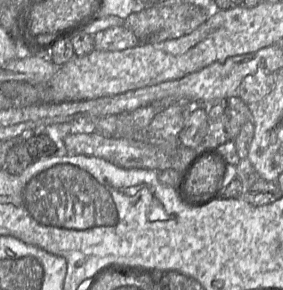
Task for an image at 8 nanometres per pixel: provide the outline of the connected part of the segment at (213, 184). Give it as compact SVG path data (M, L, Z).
M218 155L201 158L179 191L190 203L207 203L222 190L226 160Z

